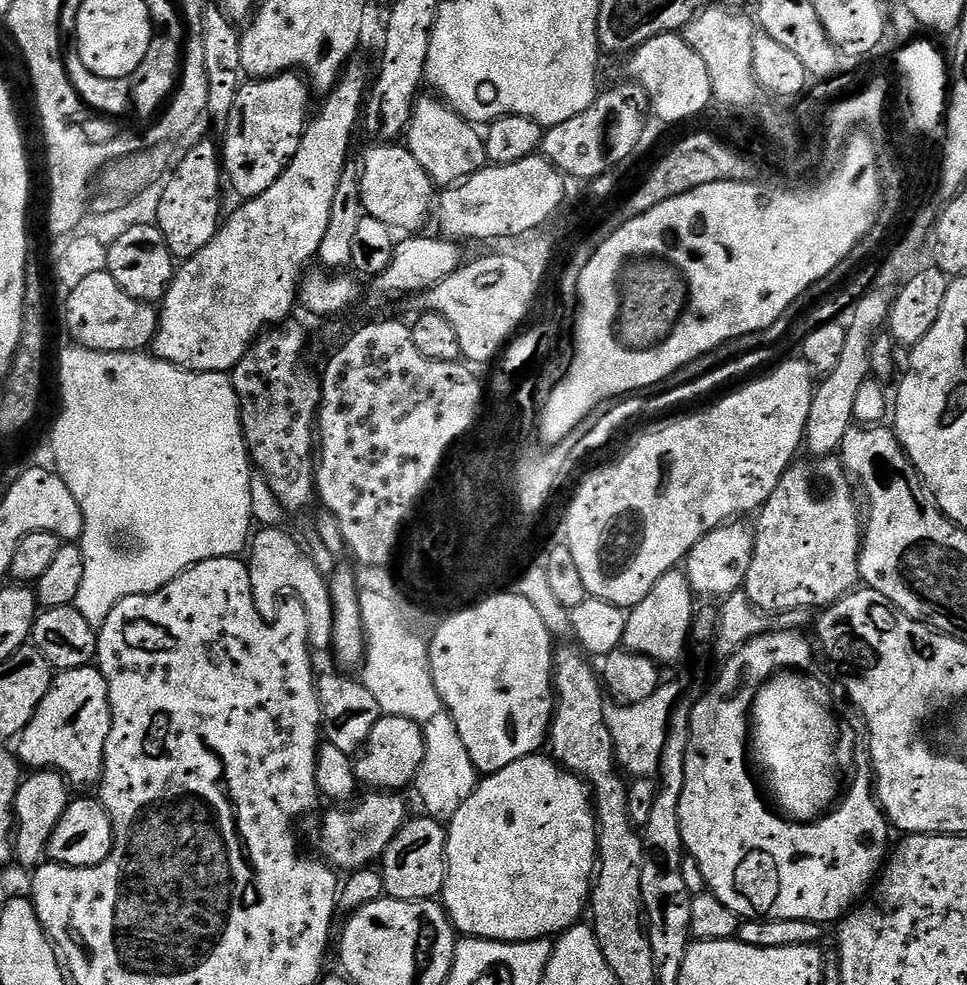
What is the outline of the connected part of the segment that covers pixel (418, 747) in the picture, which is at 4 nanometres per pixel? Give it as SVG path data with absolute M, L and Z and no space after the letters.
M381 715L366 747L355 757L356 779L365 789L399 793L415 781L426 752L424 730L410 718Z

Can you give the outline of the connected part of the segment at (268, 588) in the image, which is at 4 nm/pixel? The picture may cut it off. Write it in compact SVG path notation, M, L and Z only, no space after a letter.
M278 528L259 530L251 537L247 566L250 574L251 593L254 594L255 609L267 624L276 621L280 598L284 592L292 592L307 612L307 634L309 647L315 651L329 651L333 638L333 606L330 585L317 564L298 546L297 542Z

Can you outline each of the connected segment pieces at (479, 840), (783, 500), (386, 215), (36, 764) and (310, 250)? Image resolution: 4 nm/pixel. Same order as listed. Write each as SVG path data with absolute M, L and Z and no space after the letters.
M533 754L518 762L510 762L497 772L487 773L479 781L470 798L462 803L458 812L447 825L448 830L448 873L444 879L442 903L452 920L452 927L464 938L477 940L508 940L526 942L527 940L542 940L555 938L567 928L573 928L581 923L586 905L592 895L592 881L598 867L596 854L596 809L592 802L592 794L587 784L579 776L573 776L560 767L555 760L544 754Z
M835 455L807 459L800 458L788 465L774 494L770 494L755 517L754 554L742 590L748 595L748 601L762 612L789 612L799 608L823 610L861 583L862 512L856 509L858 496L853 481Z
M373 143L372 148L364 152L364 161L358 164L360 173L360 189L362 190L362 206L365 213L387 228L399 230L404 234L416 234L424 223L429 223L434 212L434 185L432 179L418 166L418 158L410 154L406 146L399 143Z
M99 667L57 671L46 698L42 698L34 718L20 733L20 745L15 745L14 751L27 767L29 764L29 769L58 772L73 789L95 789L104 773L104 751L111 725L108 683Z
M349 63L339 82L323 97L320 113L309 119L304 137L300 139L298 154L294 154L278 182L274 182L266 194L244 200L241 208L221 223L210 246L206 246L206 250L198 250L198 254L177 267L172 285L158 308L160 325L156 327L156 336L150 345L157 358L188 372L228 374L238 366L261 332L269 326L283 324L291 317L288 315L292 307L297 307L300 282L306 272L304 264L317 259L326 226L330 226L330 206L334 206L334 194L338 191L344 169L349 167L352 135L356 128L358 132L362 120L370 80L367 70L356 63Z

